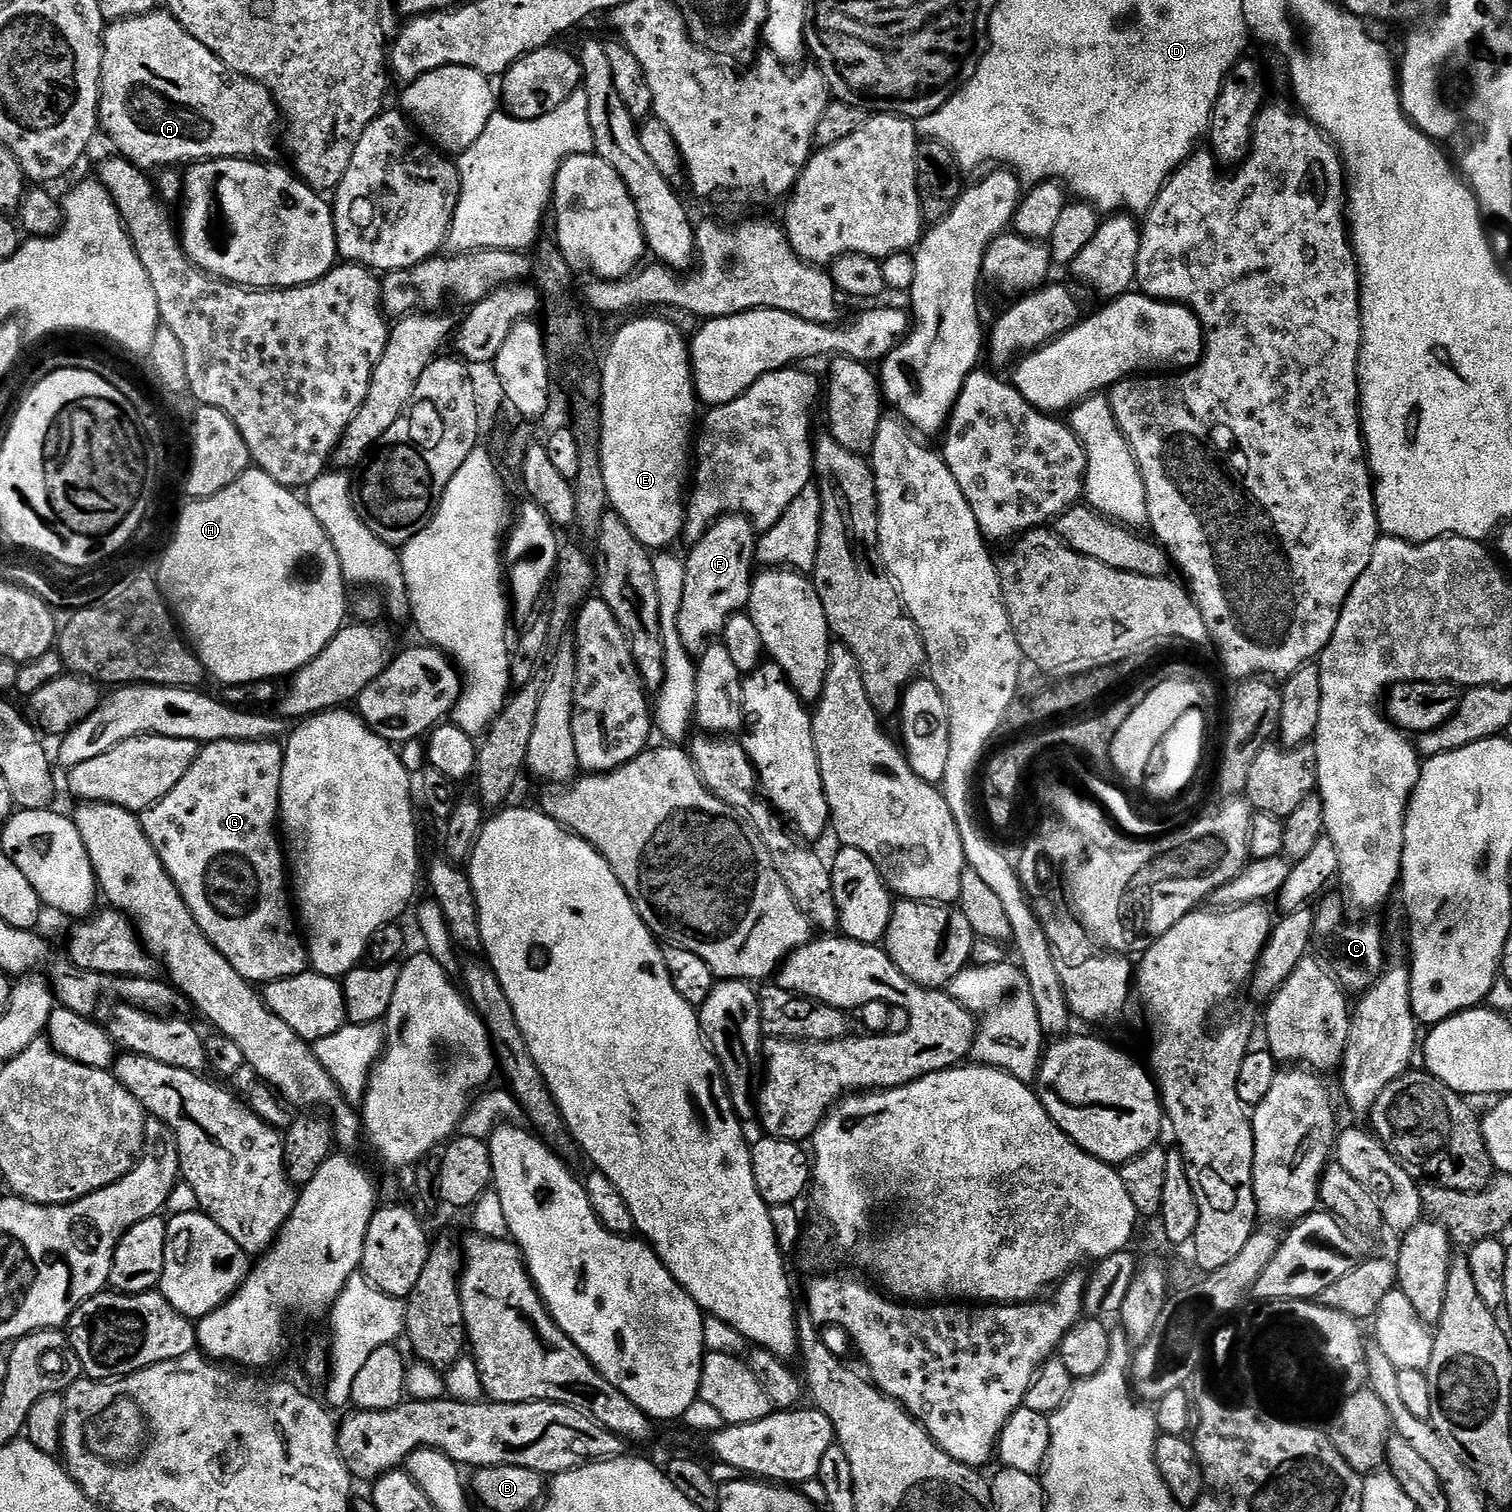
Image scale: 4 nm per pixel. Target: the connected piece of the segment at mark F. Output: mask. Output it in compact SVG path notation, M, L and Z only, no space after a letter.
M733 514L715 520L706 530L704 537L691 545L692 553L684 560L686 587L682 590L682 610L678 610L678 638L682 638L682 646L686 646L688 652L693 654L703 652L723 633L728 619L747 609L754 569L758 564L757 539L758 529L751 519L743 514Z

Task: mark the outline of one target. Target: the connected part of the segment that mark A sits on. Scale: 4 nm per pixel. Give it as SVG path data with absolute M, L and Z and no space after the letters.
M157 10L145 16L135 16L109 23L104 30L104 61L100 71L100 119L99 127L108 131L112 144L117 153L145 170L164 170L169 166L180 166L183 160L187 162L199 162L201 160L225 160L239 156L241 160L263 160L272 162L276 156L276 135L282 132L282 113L276 106L276 100L266 86L262 86L257 80L247 80L242 74L231 72L229 68L219 60L214 53L198 38L194 38L172 17L167 10Z

